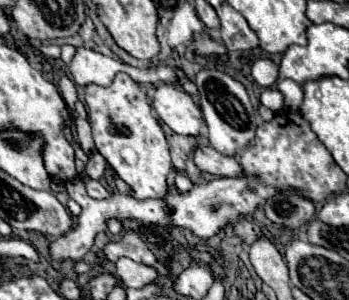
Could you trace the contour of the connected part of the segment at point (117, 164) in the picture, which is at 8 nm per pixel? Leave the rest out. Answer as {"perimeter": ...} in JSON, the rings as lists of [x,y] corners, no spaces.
{"perimeter":[[[118,73],[108,87],[86,85],[84,101],[88,105],[88,121],[96,149],[106,159],[114,177],[122,179],[130,187],[130,195],[138,201],[164,199],[168,193],[166,177],[172,169],[170,149],[140,83],[126,73]]]}

